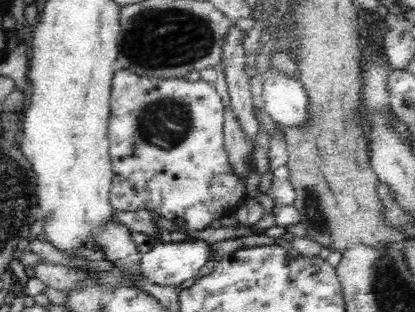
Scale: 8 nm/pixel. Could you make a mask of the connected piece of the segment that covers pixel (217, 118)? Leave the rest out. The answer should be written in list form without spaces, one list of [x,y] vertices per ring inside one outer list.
[[[120,69],[114,72],[110,94],[110,118],[108,119],[108,139],[110,140],[109,154],[113,178],[110,190],[110,205],[115,211],[136,211],[137,209],[149,209],[157,211],[161,217],[173,221],[187,229],[204,229],[209,227],[213,220],[218,220],[222,215],[232,214],[237,203],[246,196],[246,183],[242,176],[232,172],[228,161],[228,154],[224,147],[223,110],[221,103],[223,98],[215,89],[215,85],[204,80],[189,82],[184,78],[153,78],[139,76],[129,70]]]

